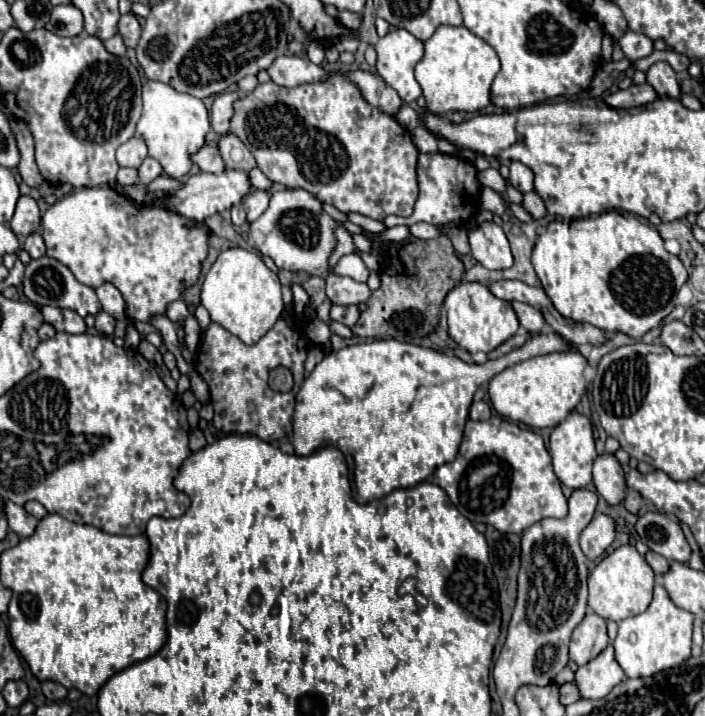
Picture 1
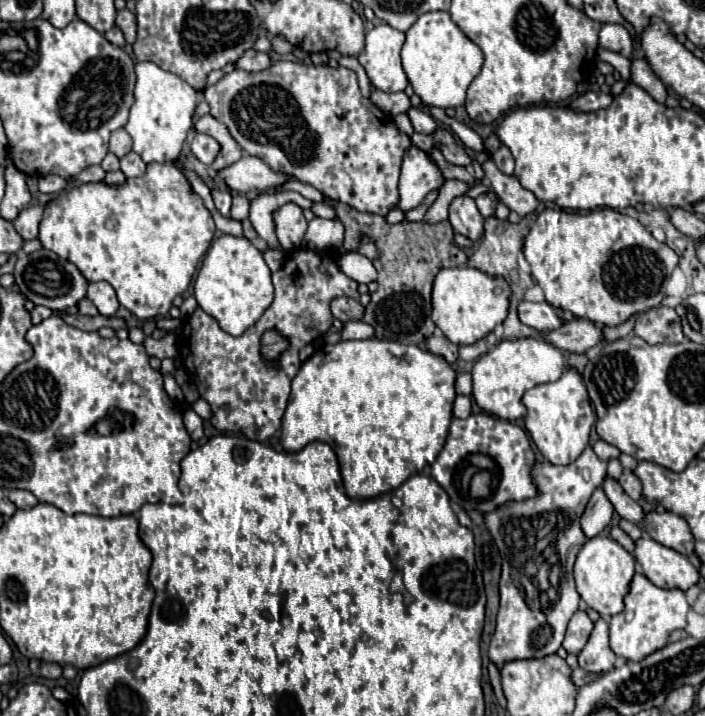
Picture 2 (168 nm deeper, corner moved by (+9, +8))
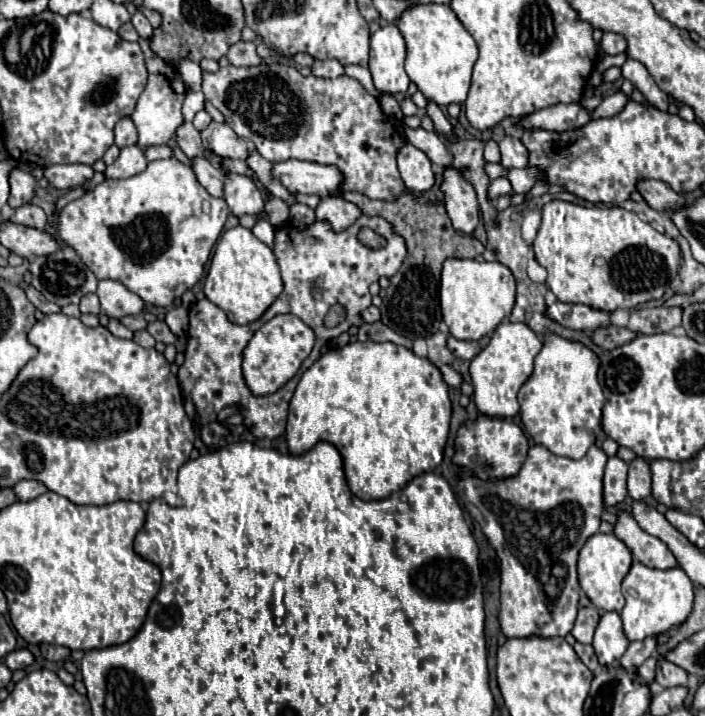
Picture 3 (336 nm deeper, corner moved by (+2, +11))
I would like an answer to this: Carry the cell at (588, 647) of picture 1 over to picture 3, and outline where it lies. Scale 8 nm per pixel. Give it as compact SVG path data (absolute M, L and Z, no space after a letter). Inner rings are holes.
M595 606L589 608L579 608L579 616L575 620L575 626L571 630L571 634L575 636L577 642L581 644L591 644L593 640L593 632L597 628L599 622L599 610Z

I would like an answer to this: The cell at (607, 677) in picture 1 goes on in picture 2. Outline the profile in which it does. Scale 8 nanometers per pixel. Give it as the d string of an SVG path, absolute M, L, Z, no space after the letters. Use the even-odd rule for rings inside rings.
M598 619L594 623L594 631L586 643L586 647L582 649L582 653L578 655L580 667L592 673L606 673L616 665L616 655L608 645L608 623L606 619Z

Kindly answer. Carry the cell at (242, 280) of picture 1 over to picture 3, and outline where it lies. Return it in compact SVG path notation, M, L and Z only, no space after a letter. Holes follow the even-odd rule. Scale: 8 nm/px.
M235 226L225 230L217 240L203 292L227 314L233 324L243 326L259 320L283 292L283 280L273 250L257 240L249 228Z

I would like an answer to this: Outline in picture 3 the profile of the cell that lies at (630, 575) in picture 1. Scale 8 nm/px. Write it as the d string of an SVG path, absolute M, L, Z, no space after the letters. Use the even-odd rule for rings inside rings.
M593 534L579 552L579 584L589 600L601 610L615 610L621 612L625 606L625 598L621 592L621 582L627 576L633 564L631 550L615 536L615 534Z

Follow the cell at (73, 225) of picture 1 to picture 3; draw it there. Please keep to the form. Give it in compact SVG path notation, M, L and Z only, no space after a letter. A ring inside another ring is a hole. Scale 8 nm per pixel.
M177 158L153 160L145 172L119 180L107 178L93 192L69 202L59 214L55 238L59 244L71 246L97 276L97 280L117 280L125 284L127 290L137 294L145 304L171 308L173 302L181 298L183 292L191 290L203 276L205 262L209 260L209 254L229 214L231 212L225 200L209 196L189 166L181 164Z

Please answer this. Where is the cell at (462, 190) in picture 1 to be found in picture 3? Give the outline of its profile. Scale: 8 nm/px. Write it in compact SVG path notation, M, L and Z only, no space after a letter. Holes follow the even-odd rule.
M405 144L401 152L397 152L397 164L399 164L401 178L409 192L423 194L433 188L435 184L433 164L427 158L427 154L423 154L413 144Z

